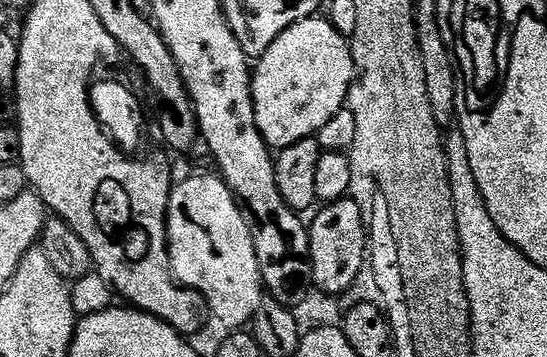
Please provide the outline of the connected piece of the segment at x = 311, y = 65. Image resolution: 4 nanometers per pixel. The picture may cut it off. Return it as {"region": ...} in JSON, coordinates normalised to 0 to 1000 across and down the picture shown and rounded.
{"region":[[[596,50],[545,56],[527,73],[488,132],[488,148],[472,160],[459,216],[466,339],[490,415],[516,420],[552,392],[570,389],[634,291],[647,224],[649,188],[636,104],[616,95],[616,84]]]}

